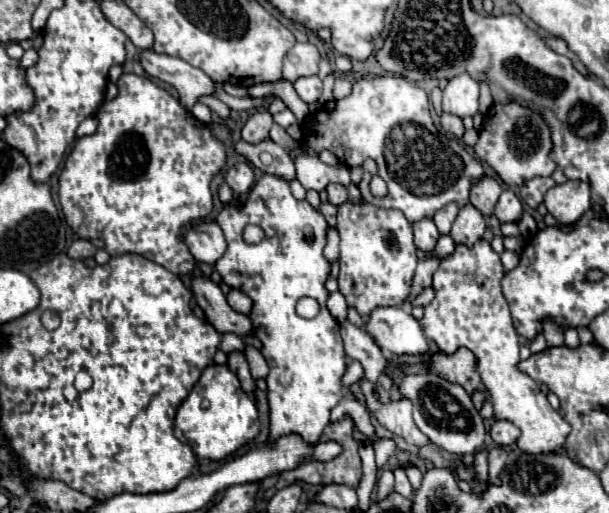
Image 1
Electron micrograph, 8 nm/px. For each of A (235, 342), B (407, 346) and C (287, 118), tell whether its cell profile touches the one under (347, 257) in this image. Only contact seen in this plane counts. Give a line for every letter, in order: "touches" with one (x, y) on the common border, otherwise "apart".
A: apart
B: touches (384, 306)
C: apart

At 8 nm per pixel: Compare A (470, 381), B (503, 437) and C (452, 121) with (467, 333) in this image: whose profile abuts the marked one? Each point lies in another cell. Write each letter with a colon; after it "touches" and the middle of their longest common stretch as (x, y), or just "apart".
A: touches (475, 362)
B: touches (513, 424)
C: apart

